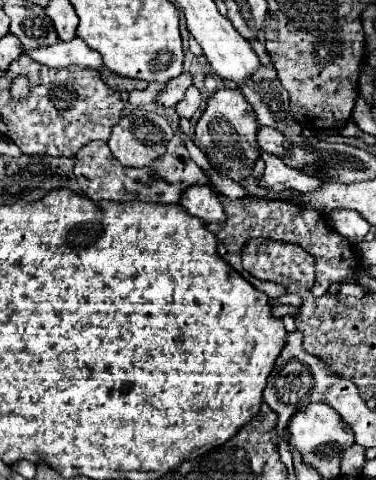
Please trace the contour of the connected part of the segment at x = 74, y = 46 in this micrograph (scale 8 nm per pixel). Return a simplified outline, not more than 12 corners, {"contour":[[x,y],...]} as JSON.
{"contour":[[83,40],[25,52],[51,68],[99,68],[101,56]]}

